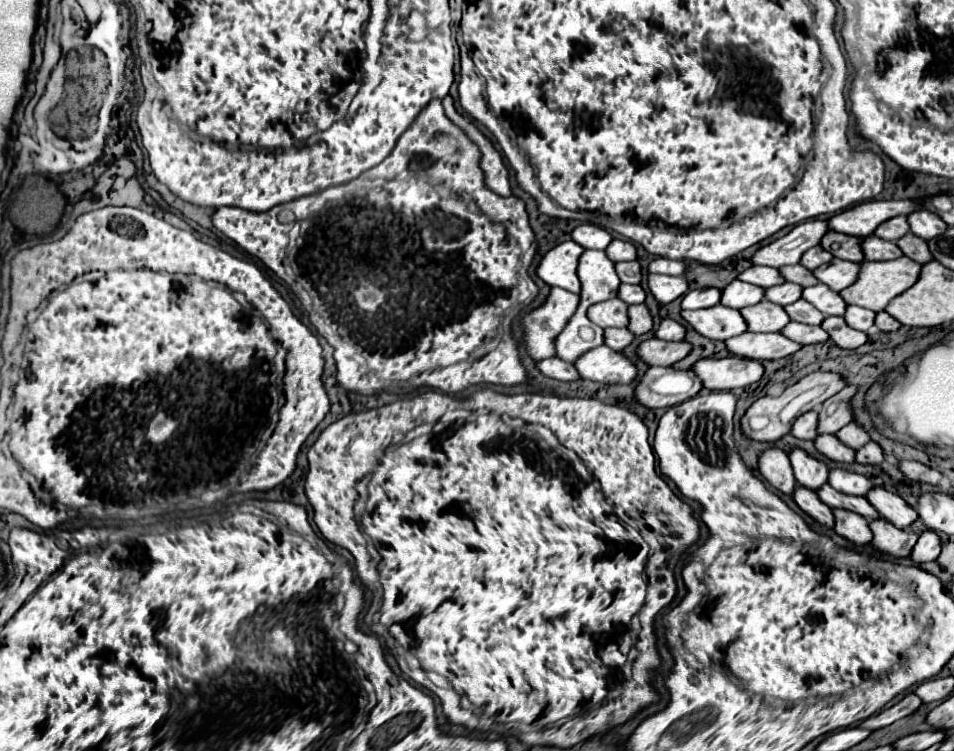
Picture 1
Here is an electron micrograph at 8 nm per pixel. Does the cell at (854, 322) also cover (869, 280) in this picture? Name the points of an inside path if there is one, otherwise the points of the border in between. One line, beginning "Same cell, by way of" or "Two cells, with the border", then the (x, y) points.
Two cells, with the border (849, 306), (857, 305), (858, 307), (863, 307), (864, 309), (875, 311), (877, 314)

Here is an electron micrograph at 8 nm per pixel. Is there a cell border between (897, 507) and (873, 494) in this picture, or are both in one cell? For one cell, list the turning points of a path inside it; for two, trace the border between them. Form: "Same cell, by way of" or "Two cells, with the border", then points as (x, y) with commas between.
Same cell, by way of (886, 501)

